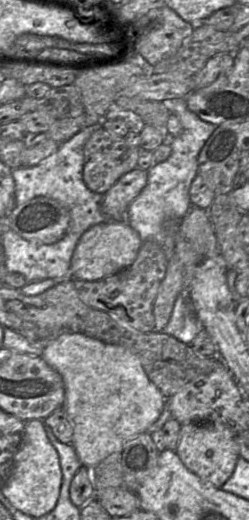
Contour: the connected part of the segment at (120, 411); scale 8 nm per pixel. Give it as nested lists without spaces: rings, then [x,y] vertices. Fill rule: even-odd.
[[[67,333],[48,343],[42,359],[62,377],[65,387],[63,409],[73,427],[72,445],[82,465],[95,467],[113,453],[121,453],[125,443],[147,432],[166,405],[166,397],[146,375],[137,354],[122,345],[108,344],[80,333]]]

